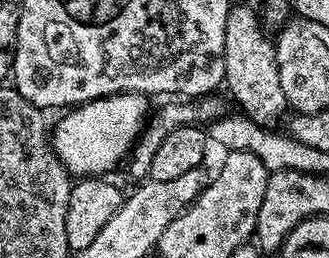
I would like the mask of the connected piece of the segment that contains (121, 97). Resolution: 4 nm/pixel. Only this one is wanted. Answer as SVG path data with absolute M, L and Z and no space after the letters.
M118 93L86 101L84 105L68 108L59 122L54 122L51 146L68 173L76 178L103 177L132 156L139 134L148 116L148 98L142 93Z

